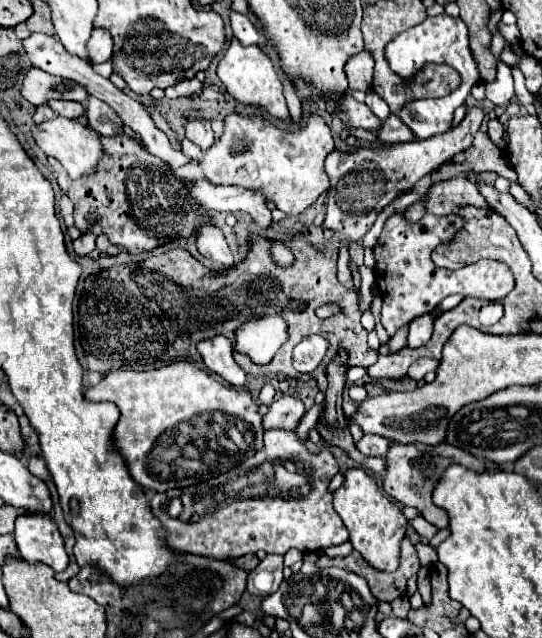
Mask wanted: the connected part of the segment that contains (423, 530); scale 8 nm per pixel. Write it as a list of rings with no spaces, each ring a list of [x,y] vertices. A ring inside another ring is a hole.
[[[418,516],[418,518],[410,520],[410,524],[412,524],[412,528],[414,528],[420,536],[424,536],[424,538],[428,538],[428,540],[438,532],[438,528],[436,528],[436,526],[432,526],[430,522],[426,522],[422,516]]]

